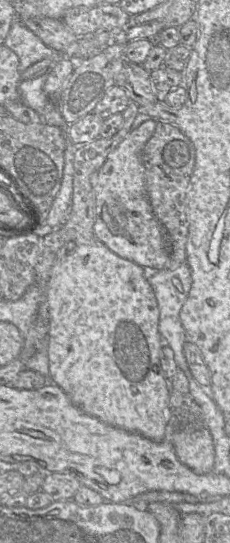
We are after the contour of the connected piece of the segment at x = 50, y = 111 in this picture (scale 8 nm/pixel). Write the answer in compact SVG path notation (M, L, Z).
M49 73L21 81L19 85L19 93L24 104L35 110L46 124L66 127L66 123L59 113L55 102L49 98L44 91L44 84Z

